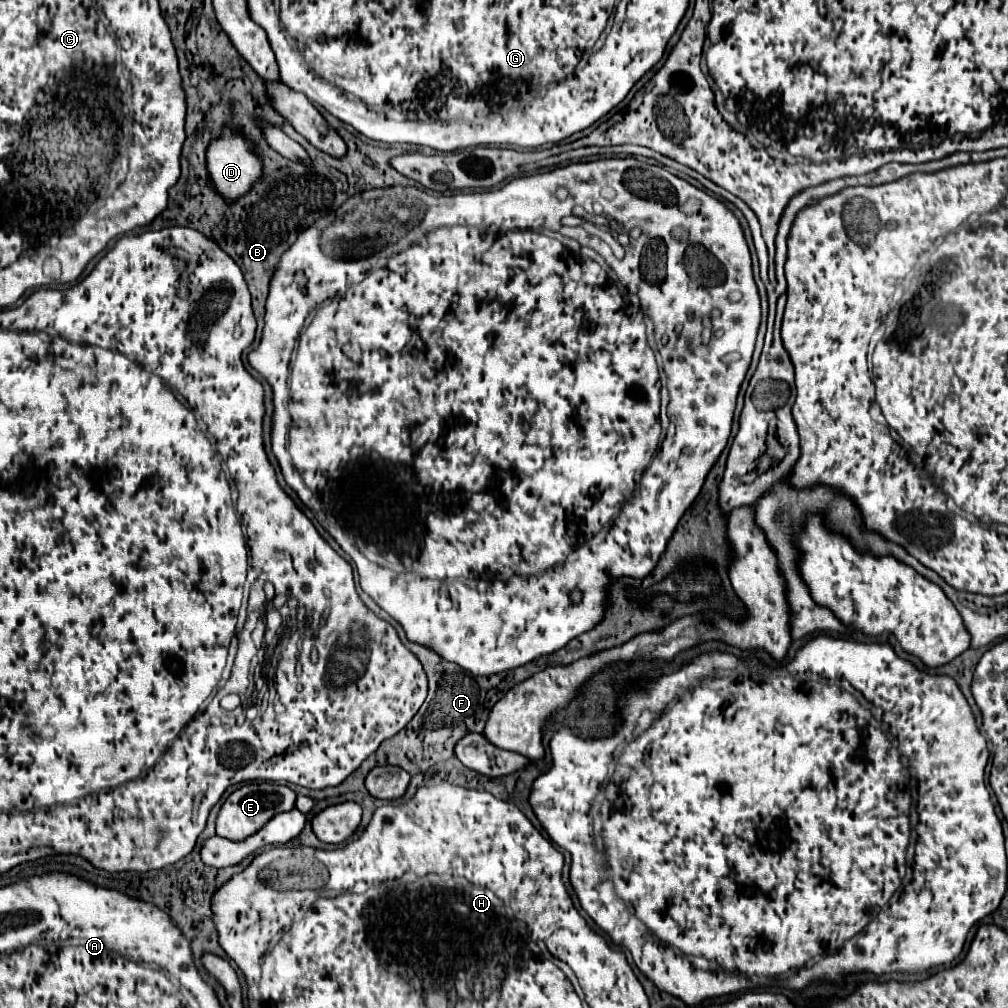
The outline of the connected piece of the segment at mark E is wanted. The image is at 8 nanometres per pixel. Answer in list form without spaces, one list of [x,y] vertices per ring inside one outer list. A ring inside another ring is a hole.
[[[257,781],[257,783],[247,783],[233,791],[227,801],[223,803],[219,817],[217,817],[217,835],[231,839],[231,841],[243,841],[249,835],[257,833],[269,819],[273,819],[277,813],[291,811],[295,807],[295,791],[289,789],[287,785],[275,783],[275,781]]]

